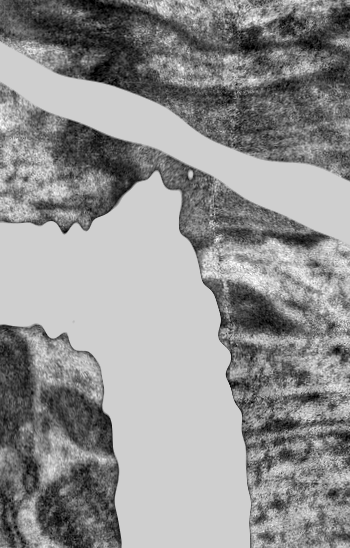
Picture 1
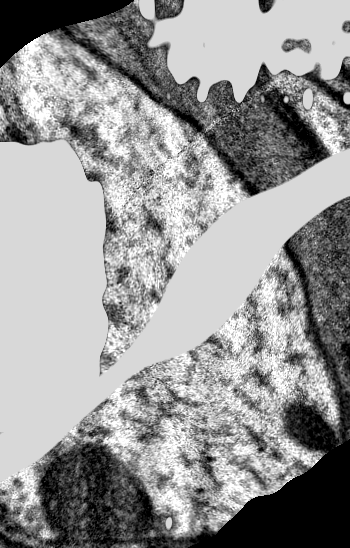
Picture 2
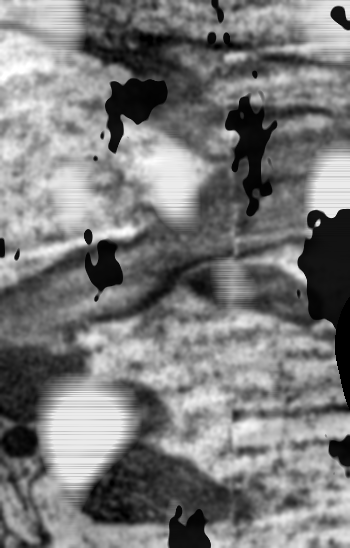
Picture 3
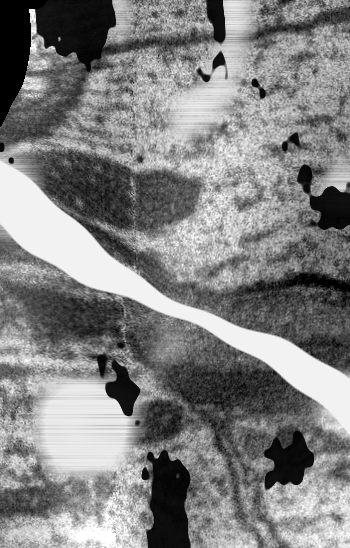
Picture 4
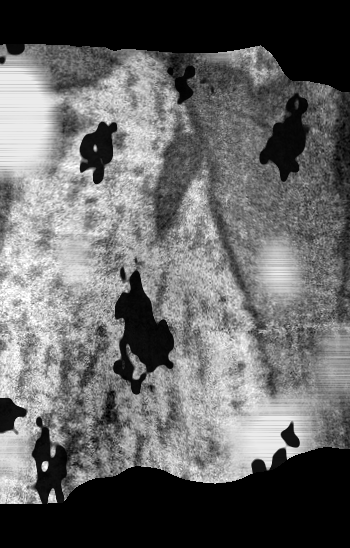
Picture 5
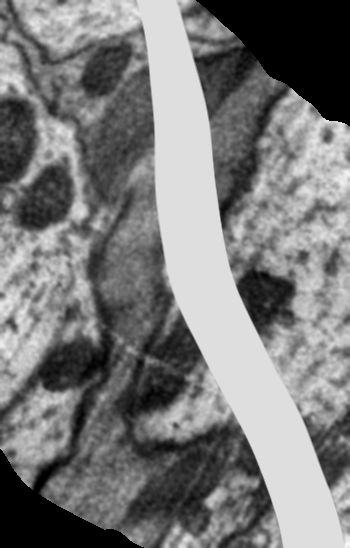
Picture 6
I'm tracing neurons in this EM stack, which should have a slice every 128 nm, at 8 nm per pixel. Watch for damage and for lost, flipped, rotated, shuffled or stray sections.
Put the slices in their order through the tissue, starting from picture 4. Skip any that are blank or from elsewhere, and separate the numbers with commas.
4, 6, 3, 1, 5, 2

